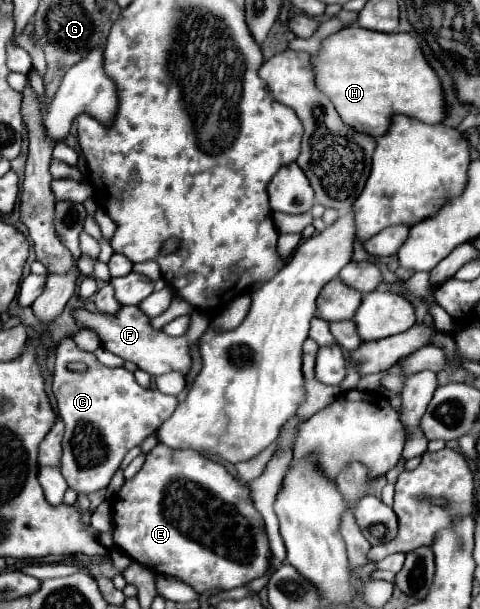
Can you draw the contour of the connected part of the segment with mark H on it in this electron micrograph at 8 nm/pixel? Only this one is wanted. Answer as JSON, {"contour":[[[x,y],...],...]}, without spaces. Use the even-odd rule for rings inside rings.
{"contour":[[[345,27],[323,39],[319,53],[311,57],[311,67],[315,71],[319,91],[329,97],[343,123],[359,133],[373,137],[383,135],[389,127],[391,115],[395,113],[415,117],[423,123],[439,123],[445,119],[441,83],[431,65],[425,61],[417,41],[409,33],[377,33],[361,27]]]}

